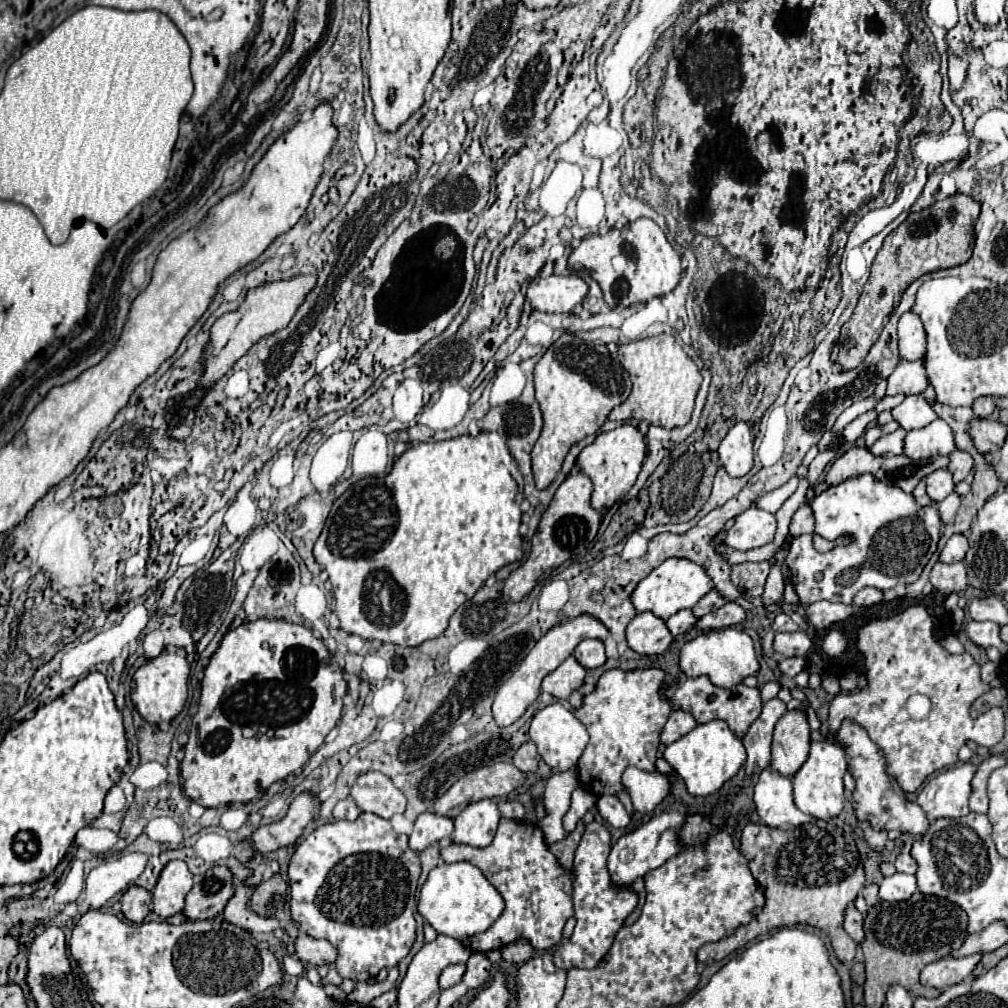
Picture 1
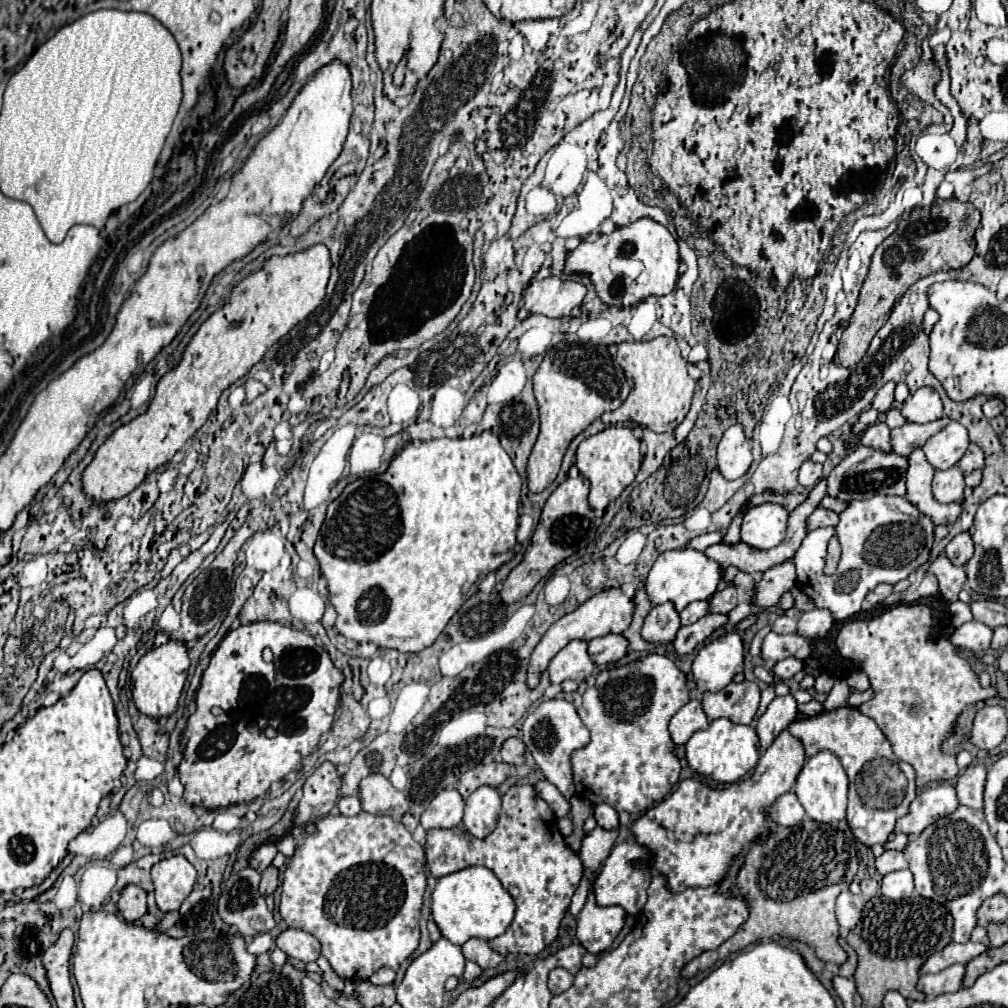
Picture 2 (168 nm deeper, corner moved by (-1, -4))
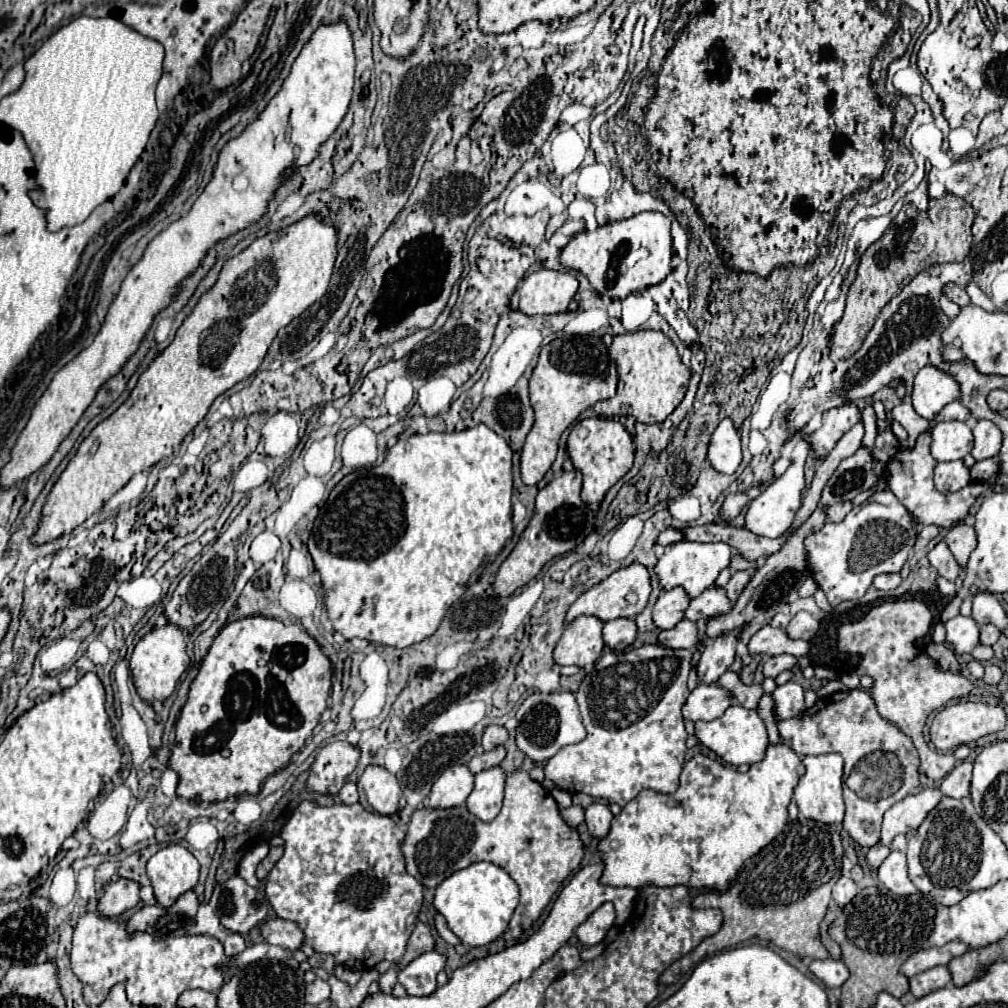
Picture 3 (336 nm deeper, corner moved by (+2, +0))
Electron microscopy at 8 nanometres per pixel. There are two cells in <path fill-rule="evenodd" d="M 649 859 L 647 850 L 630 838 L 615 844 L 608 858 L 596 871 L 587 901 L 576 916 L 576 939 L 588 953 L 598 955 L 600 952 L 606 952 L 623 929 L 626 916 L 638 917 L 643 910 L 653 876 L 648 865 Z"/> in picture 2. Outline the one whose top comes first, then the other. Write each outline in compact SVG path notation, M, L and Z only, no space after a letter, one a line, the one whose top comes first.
M630 838L620 841L612 848L608 858L601 864L591 883L590 893L599 906L621 906L626 915L636 916L643 910L647 899L650 881L653 876L649 869L649 853Z
M589 893L577 920L577 942L591 954L598 955L611 948L625 925L626 913L621 906L599 906Z

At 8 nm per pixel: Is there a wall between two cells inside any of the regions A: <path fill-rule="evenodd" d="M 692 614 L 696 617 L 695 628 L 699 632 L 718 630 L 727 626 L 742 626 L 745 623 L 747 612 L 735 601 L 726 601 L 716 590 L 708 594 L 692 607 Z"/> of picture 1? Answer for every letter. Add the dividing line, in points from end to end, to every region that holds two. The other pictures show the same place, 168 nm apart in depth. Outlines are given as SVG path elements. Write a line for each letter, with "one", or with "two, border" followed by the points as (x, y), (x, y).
A: two, border (727, 601), (714, 611), (710, 611), (697, 619)

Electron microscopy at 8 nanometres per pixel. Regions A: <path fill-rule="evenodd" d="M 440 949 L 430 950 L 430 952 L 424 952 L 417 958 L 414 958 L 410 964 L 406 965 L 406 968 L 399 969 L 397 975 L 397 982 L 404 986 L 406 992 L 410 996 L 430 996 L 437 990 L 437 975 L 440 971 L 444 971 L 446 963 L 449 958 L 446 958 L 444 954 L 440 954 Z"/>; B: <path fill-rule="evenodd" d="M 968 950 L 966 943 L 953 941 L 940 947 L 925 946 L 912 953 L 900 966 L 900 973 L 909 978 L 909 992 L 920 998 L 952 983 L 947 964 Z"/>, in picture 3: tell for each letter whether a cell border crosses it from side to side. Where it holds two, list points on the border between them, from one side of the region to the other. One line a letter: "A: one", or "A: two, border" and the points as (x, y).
A: one
B: two, border (946, 965), (936, 965), (930, 969), (920, 971), (909, 978)

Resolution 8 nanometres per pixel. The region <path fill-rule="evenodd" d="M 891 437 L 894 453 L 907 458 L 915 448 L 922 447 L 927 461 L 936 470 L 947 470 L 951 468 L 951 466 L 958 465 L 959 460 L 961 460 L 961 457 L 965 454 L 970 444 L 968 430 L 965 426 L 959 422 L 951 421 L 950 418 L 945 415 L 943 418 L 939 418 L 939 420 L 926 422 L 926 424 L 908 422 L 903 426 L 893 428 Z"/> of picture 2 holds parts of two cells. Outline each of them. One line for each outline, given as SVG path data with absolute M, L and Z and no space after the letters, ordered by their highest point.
M944 415L943 418L933 422L926 422L926 424L908 422L903 426L893 428L891 431L891 442L894 453L907 458L915 448L924 446L931 436L948 426L950 422L950 418Z
M951 421L948 426L931 436L922 446L922 450L933 468L947 470L958 465L969 444L968 430L965 426Z

